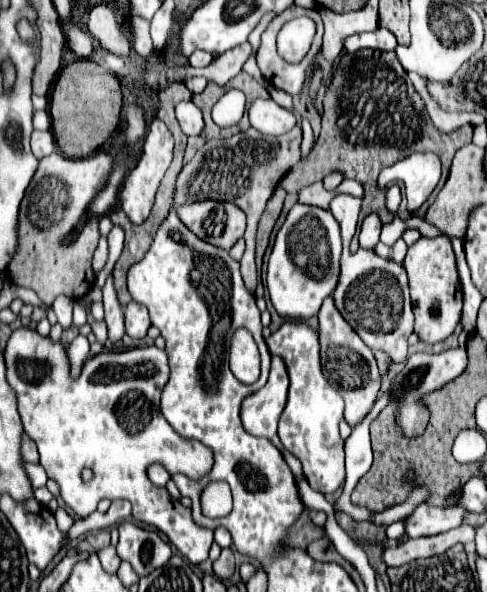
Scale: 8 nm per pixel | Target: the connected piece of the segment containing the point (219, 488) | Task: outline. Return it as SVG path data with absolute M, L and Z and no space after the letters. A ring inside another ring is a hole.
M211 482L209 484L209 490L213 490L213 498L215 498L215 506L213 506L213 512L207 512L205 514L209 518L223 518L231 512L233 508L233 502L231 502L231 490L229 490L229 484L227 482Z

